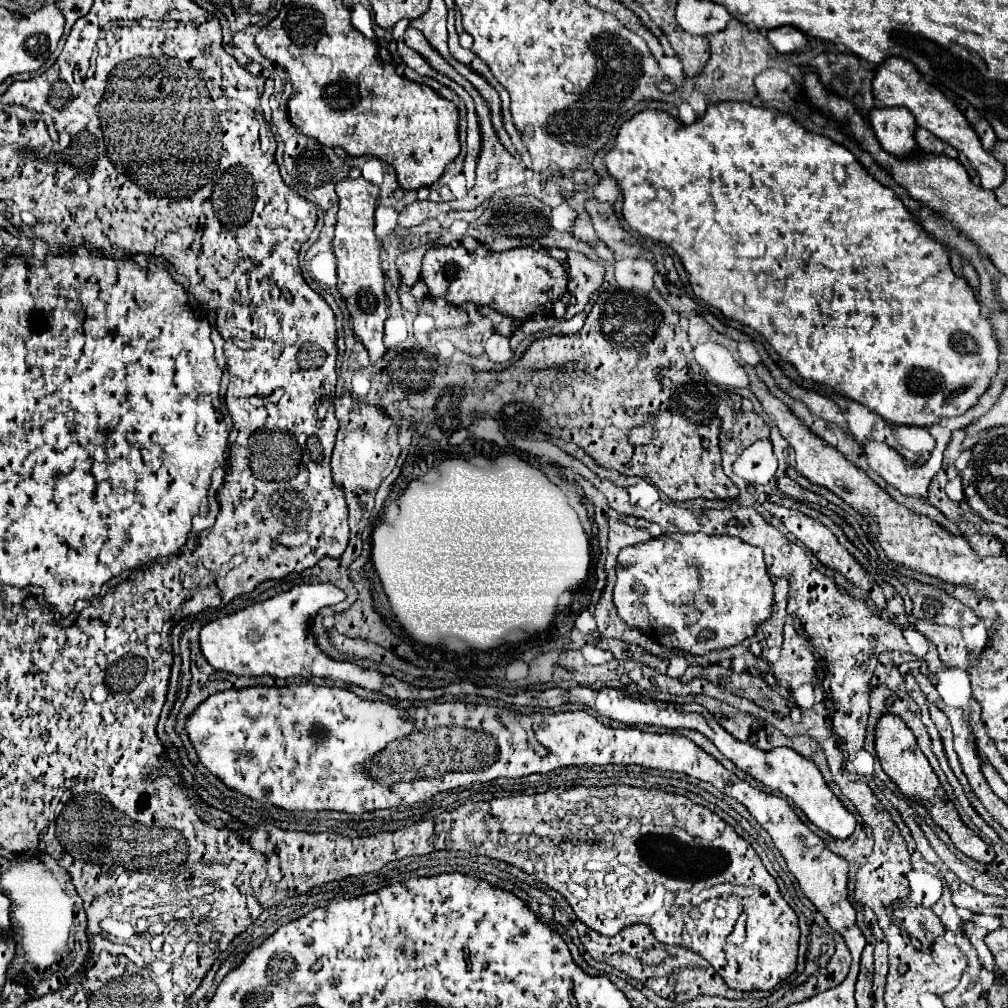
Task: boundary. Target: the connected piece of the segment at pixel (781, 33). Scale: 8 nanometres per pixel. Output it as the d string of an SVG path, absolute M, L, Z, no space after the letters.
M780 26L776 30L770 30L766 38L778 52L794 52L806 44L806 36L792 26Z

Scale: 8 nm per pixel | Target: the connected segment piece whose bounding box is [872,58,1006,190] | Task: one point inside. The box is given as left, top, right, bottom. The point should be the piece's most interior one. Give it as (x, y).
(897, 82)

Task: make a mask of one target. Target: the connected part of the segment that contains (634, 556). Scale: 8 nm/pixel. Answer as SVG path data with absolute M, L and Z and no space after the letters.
M662 534L644 544L622 548L616 564L618 582L614 586L614 604L628 626L642 630L660 644L690 654L728 648L750 638L756 628L772 614L772 580L766 572L764 554L734 536L698 534Z

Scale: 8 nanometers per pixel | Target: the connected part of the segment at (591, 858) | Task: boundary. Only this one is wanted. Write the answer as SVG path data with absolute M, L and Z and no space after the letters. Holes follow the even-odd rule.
M574 786L574 788L552 788L544 794L536 794L536 796L512 796L512 798L498 798L498 800L490 800L490 802L476 802L476 804L462 804L456 810L438 814L430 820L424 822L416 822L412 826L404 826L400 830L394 832L378 832L374 836L362 836L357 838L349 838L348 836L338 834L334 831L328 832L304 832L304 830L282 830L282 828L274 828L270 834L270 840L274 842L274 846L278 848L280 854L280 868L283 874L281 882L282 889L298 890L298 892L308 892L314 886L321 886L324 883L332 882L332 880L342 880L348 876L362 876L374 870L380 870L384 864L392 862L392 860L402 860L406 856L424 856L430 854L434 850L466 850L466 852L476 852L482 856L490 856L502 862L508 862L512 866L518 866L522 870L526 870L528 874L532 874L534 878L546 882L552 890L560 892L572 906L574 914L592 930L604 934L604 936L616 936L624 926L630 924L648 924L654 930L654 936L664 942L664 944L678 944L678 946L686 946L694 952L698 952L702 958L706 958L710 962L710 966L724 978L724 982L734 988L734 990L772 990L778 982L782 982L784 978L788 978L794 970L796 970L796 960L798 960L798 938L800 938L800 928L798 928L798 916L796 912L788 906L788 902L782 898L776 880L768 874L768 870L764 868L760 856L754 852L754 848L740 838L734 828L730 824L726 824L718 814L714 814L712 810L694 804L692 800L684 798L684 796L676 796L676 794L668 794L664 790L646 790L646 788L634 788L634 786L606 786L606 788L584 788L584 786ZM740 914L746 914L746 942L740 946L730 946L726 944L726 938L732 934L734 924L738 920Z

